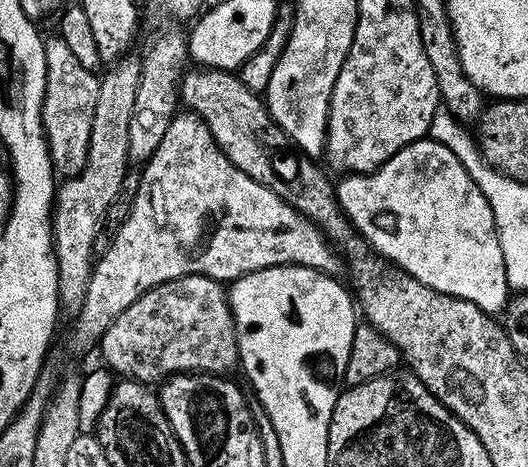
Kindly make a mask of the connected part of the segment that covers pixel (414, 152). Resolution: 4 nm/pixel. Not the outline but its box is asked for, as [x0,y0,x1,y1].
[335,137,510,316]

